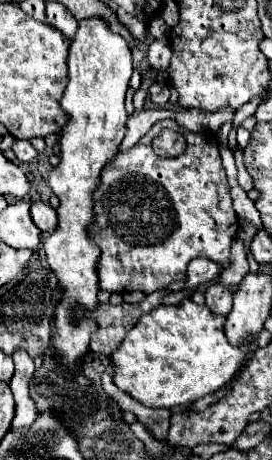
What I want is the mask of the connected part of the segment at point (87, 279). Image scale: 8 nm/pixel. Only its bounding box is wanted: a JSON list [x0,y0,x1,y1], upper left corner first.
[44,17,132,365]

